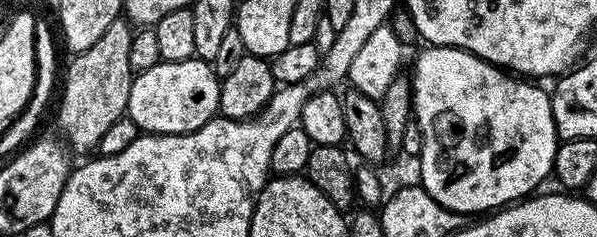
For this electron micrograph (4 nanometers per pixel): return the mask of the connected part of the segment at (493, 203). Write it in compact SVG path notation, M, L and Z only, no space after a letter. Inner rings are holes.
M429 45L424 49L426 51L418 53L411 74L413 119L422 131L420 185L439 205L470 217L492 213L510 201L532 196L540 188L537 186L552 176L559 142L550 92L536 87L533 84L536 82L514 77L508 70L494 67L487 60L458 47Z

